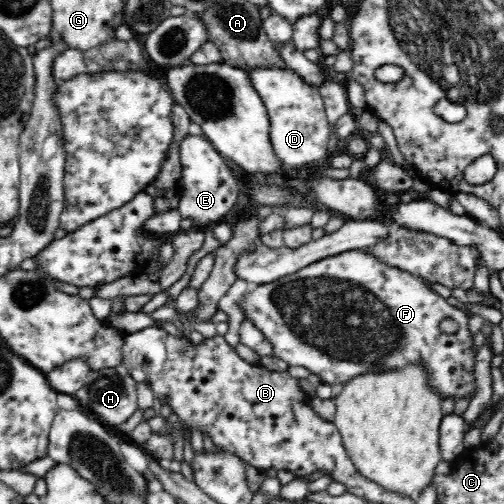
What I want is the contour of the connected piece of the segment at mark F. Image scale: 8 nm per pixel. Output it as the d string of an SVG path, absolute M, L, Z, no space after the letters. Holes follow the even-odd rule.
M364 248L342 252L324 260L318 260L316 263L310 264L306 268L302 268L288 276L283 276L274 282L251 286L245 292L243 296L244 302L242 302L241 306L245 323L254 323L254 327L260 330L260 333L264 333L264 337L273 346L274 356L285 360L289 366L304 366L311 373L317 374L321 378L322 383L343 386L347 380L353 379L355 376L364 374L365 372L378 369L381 373L390 369L402 368L408 363L420 363L424 367L426 375L428 375L428 385L442 395L442 400L445 398L455 398L455 400L458 400L468 395L472 398L476 390L476 383L474 383L474 357L476 355L476 349L474 349L474 343L472 342L474 334L472 335L469 332L467 315L464 311L460 311L459 307L456 308L446 303L446 299L433 291L430 285L423 279L408 272L400 271L396 267L380 263L374 257L373 251L371 248ZM445 318L452 319L458 324L457 332L454 332L454 334L446 334L446 332L440 330L440 322Z

